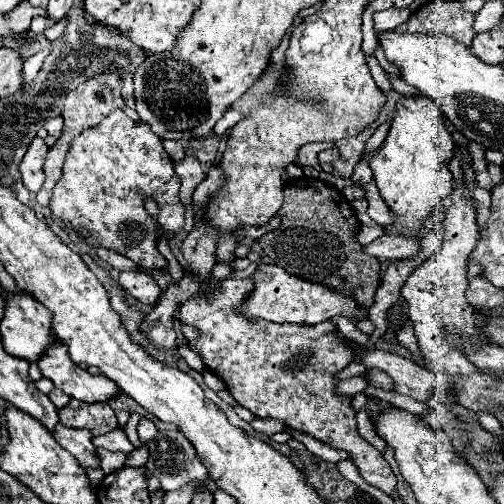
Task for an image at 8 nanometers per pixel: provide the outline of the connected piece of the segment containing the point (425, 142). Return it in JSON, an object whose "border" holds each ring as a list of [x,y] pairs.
{"border":[[[424,94],[402,96],[398,100],[392,128],[380,152],[370,160],[370,168],[384,202],[396,212],[394,224],[398,230],[404,230],[406,236],[414,236],[410,232],[422,226],[424,218],[428,218],[432,210],[440,206],[444,196],[450,196],[452,174],[448,170],[448,162],[454,156],[454,148],[456,144],[434,100]]]}

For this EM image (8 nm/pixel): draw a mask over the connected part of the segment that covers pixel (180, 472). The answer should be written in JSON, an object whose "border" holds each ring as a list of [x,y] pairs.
{"border":[[[158,432],[148,442],[148,450],[150,458],[146,468],[160,480],[164,490],[178,490],[188,482],[200,482],[200,490],[204,490],[208,468],[202,464],[190,440],[186,440],[182,432]]]}

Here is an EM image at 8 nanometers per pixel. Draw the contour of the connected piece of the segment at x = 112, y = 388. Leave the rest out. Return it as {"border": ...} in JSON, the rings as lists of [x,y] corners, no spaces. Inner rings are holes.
{"border":[[[56,338],[36,364],[44,378],[52,380],[56,388],[60,388],[62,392],[76,400],[88,404],[106,402],[118,392],[118,386],[110,378],[102,374],[92,376],[88,370],[76,366],[68,356],[66,346]]]}

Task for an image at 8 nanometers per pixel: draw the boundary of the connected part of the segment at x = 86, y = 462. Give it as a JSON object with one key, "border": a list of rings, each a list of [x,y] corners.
{"border":[[[58,422],[52,434],[54,434],[56,442],[62,448],[66,448],[80,462],[80,466],[98,468],[98,458],[94,458],[96,448],[92,444],[90,432],[82,432],[82,430],[76,430],[76,428],[66,428],[64,424]]]}

